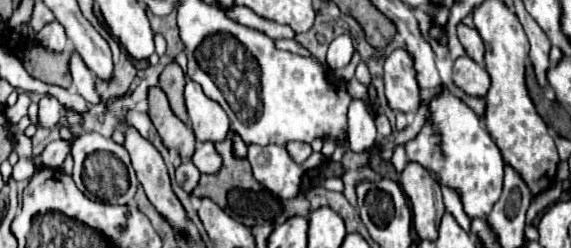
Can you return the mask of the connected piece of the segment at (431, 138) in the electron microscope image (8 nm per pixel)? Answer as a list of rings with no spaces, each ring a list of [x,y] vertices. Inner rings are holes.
[[[446,84],[440,94],[432,98],[430,118],[420,134],[406,144],[406,154],[408,160],[422,164],[440,178],[444,186],[452,188],[460,196],[464,212],[470,218],[486,218],[502,194],[504,160],[500,148],[486,132],[480,116]]]

